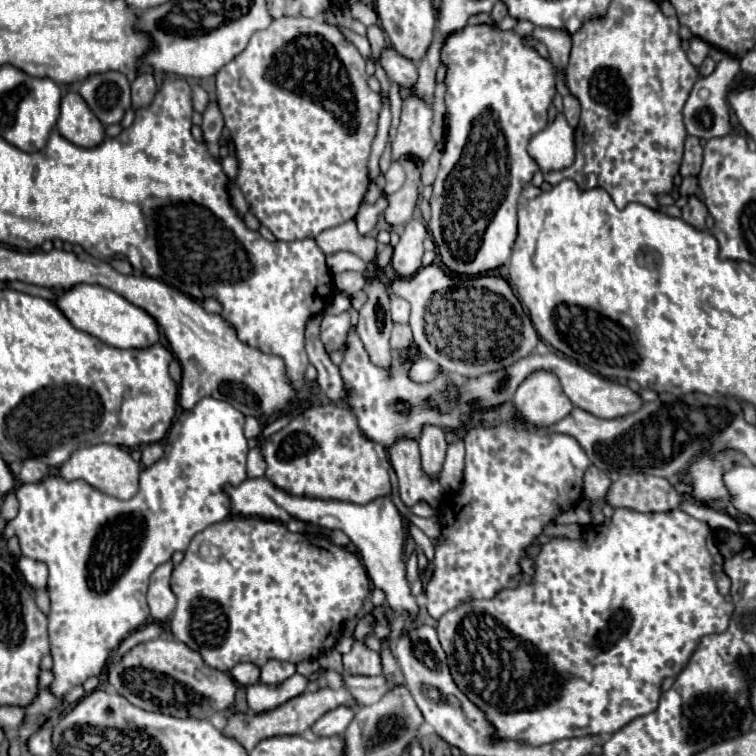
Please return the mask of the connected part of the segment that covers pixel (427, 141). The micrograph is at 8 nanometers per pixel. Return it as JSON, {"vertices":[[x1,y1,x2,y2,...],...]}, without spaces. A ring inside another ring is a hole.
{"vertices":[[411,94,401,110,401,124,397,128,395,140,391,142,393,160,403,154,415,156,425,162,435,150,435,140,431,136,431,104,419,100]]}

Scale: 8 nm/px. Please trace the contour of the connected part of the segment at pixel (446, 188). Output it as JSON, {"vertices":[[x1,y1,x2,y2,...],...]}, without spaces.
{"vertices":[[477,24,477,26,465,26,461,32,455,32,453,36,449,36,449,40,445,40,445,44,441,46,441,64,447,68,445,74,445,84,447,84,447,92,445,92,445,106,447,106,447,136,445,136,445,148,443,148,443,156,441,156,441,166,437,172,437,178,433,182,433,198,431,198,431,220,429,220,429,230,433,234,437,252,441,256,443,266,453,272,453,274,467,274,467,276,475,276,493,268,499,268,503,262,509,260,511,256,511,246,515,242,517,236,517,202,521,196,523,186,531,184,533,174,539,170,537,162,529,156,527,152,527,144,529,140,541,132,547,126,547,110,555,98,555,68,551,64,549,58,543,58,535,48,527,46,523,36,519,36,515,30,501,30,497,24]]}

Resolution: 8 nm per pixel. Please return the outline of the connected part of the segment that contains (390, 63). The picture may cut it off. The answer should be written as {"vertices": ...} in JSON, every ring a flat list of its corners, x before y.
{"vertices":[[387,44,379,54,379,66,385,70,387,78,399,86,413,88,417,82,417,64,403,58,391,44]]}

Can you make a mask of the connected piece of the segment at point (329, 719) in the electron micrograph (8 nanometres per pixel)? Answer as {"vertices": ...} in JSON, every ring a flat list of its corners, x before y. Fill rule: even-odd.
{"vertices":[[335,708,325,712,325,716,321,716,313,730,317,732,317,736,341,736,345,732,345,728,349,726,349,722,355,716,355,708]]}

